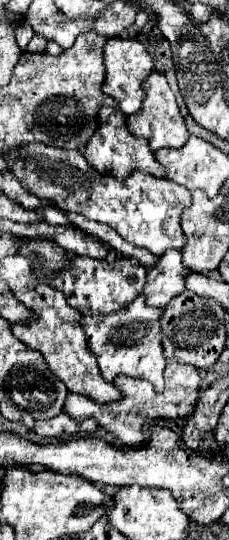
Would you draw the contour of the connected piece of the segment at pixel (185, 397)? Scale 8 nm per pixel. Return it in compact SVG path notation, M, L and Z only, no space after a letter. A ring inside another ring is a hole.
M169 362L165 368L165 390L161 394L157 394L149 382L139 378L119 376L115 384L123 392L123 400L119 400L117 404L93 404L93 400L89 400L87 396L69 394L65 402L65 412L75 420L95 418L99 426L103 426L113 436L117 436L125 446L137 444L137 430L141 430L149 422L149 418L175 420L175 418L191 416L199 398L199 370L191 364ZM137 414L143 414L143 416L137 416Z

